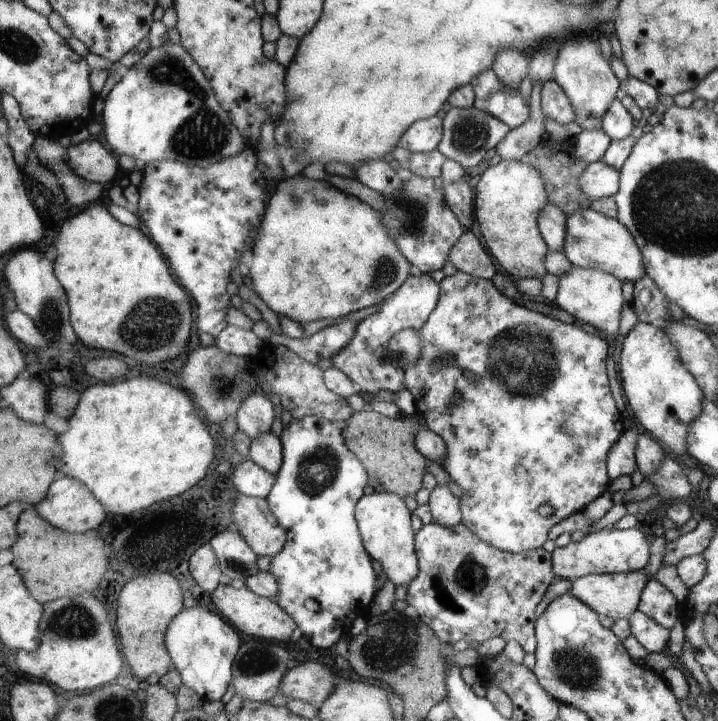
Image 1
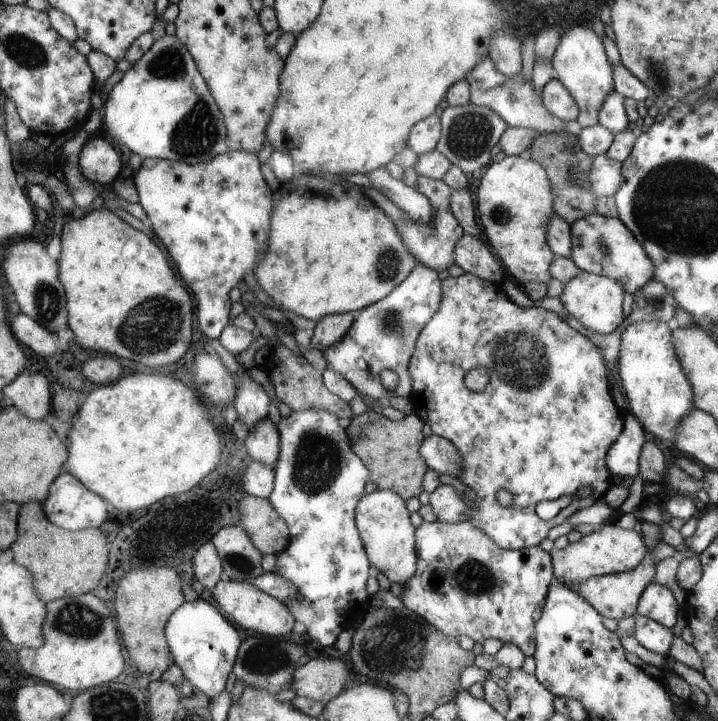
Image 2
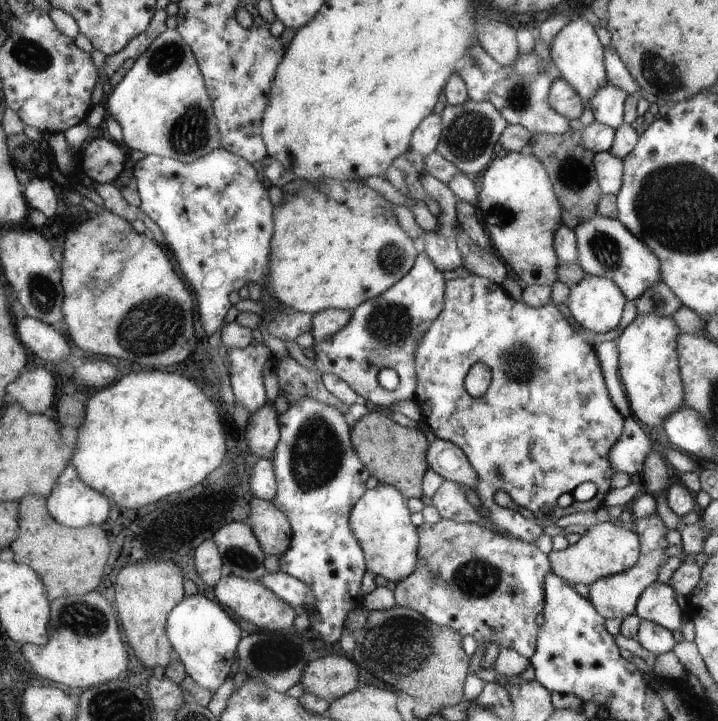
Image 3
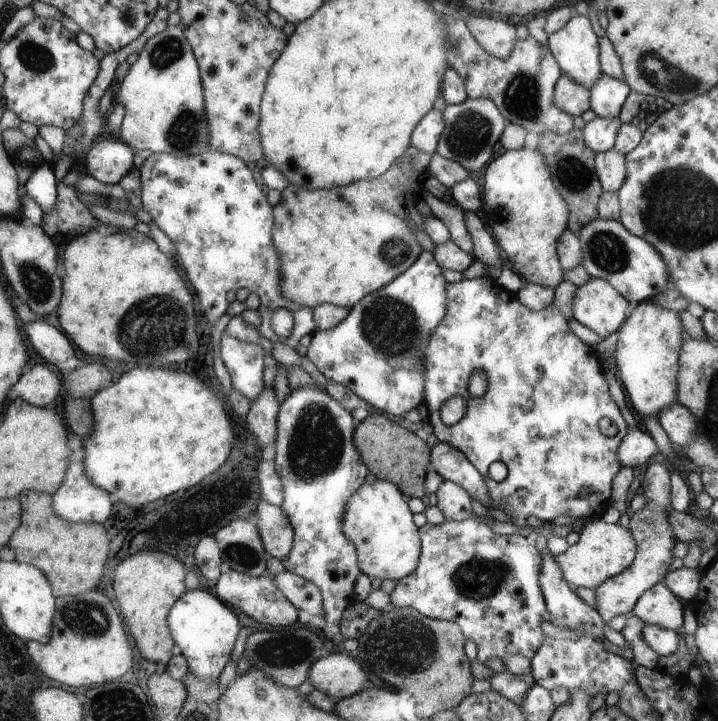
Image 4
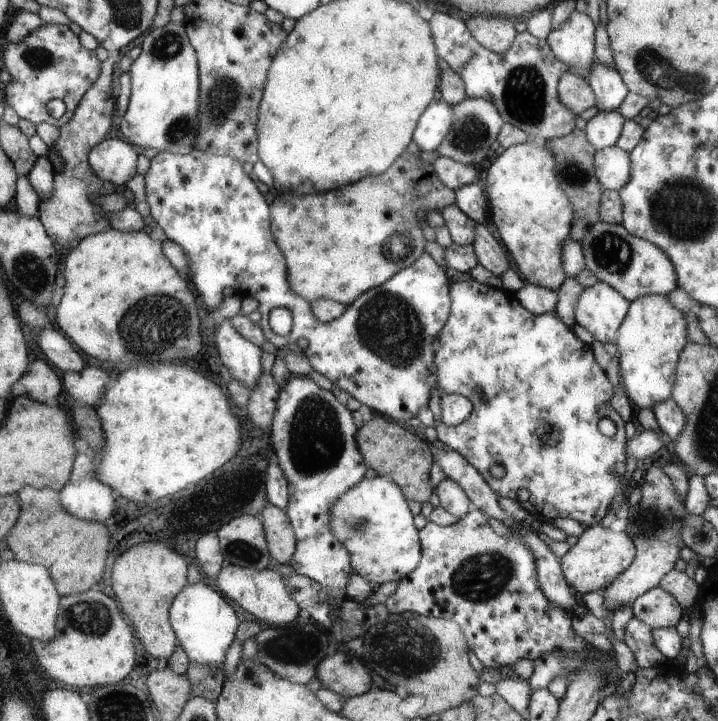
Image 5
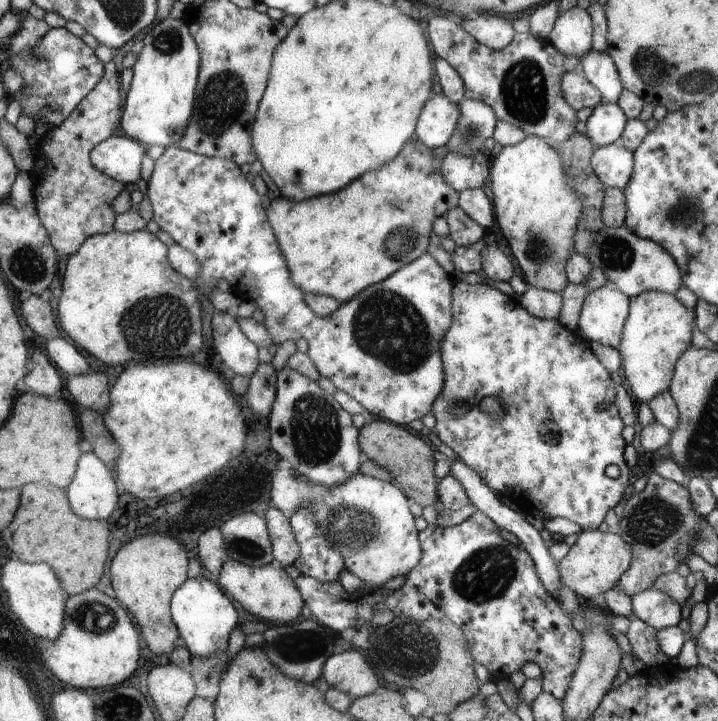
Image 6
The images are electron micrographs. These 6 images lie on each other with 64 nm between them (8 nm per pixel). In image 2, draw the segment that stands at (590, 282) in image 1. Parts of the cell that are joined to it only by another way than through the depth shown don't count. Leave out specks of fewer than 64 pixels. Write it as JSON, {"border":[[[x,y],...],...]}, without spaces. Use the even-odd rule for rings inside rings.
{"border":[[[586,271],[578,274],[569,283],[565,284],[564,292],[559,296],[568,312],[590,331],[610,335],[614,328],[622,322],[622,300],[624,288],[618,280]]]}

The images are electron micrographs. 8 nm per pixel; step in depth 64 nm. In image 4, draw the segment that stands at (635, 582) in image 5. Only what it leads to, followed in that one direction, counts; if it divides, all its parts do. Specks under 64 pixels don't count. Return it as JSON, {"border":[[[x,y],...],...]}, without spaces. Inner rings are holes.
{"border":[[[650,464],[644,480],[640,482],[639,492],[644,494],[646,505],[637,511],[629,511],[630,523],[628,530],[632,532],[638,546],[638,554],[634,562],[626,571],[619,575],[606,579],[594,590],[597,596],[597,608],[604,621],[610,622],[615,616],[632,614],[635,604],[650,590],[666,578],[670,571],[670,564],[674,560],[672,550],[678,540],[669,521],[669,509],[671,508],[671,472],[664,464]]]}

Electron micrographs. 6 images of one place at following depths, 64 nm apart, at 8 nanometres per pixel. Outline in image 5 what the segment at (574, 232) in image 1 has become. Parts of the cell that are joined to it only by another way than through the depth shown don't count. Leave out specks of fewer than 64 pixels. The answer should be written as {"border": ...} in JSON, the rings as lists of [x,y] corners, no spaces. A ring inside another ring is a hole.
{"border":[[[598,221],[582,239],[582,250],[587,268],[628,300],[651,294],[667,295],[679,286],[678,273],[667,253],[659,245],[629,233],[622,224]]]}

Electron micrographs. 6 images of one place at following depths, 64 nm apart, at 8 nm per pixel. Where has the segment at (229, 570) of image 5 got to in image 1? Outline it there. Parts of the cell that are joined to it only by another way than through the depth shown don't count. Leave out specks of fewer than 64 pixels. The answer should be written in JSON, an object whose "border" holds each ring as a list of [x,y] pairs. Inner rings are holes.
{"border":[[[220,585],[210,593],[210,598],[212,598],[214,606],[218,608],[220,616],[225,618],[236,630],[250,636],[249,638],[284,644],[288,643],[290,630],[296,628],[296,621],[292,620],[292,617],[284,612],[283,608],[280,608],[276,600],[261,597],[259,593],[252,592],[246,586],[240,589],[236,586]]]}

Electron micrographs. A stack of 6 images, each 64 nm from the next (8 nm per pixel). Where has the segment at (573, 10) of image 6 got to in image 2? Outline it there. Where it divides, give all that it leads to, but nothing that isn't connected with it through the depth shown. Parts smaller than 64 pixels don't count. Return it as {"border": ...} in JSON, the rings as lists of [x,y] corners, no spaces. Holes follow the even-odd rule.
{"border":[[[578,24],[567,28],[560,35],[560,42],[551,58],[554,78],[564,83],[579,104],[580,114],[577,121],[584,128],[598,124],[598,112],[602,108],[603,98],[613,90],[613,72],[606,57],[602,39],[586,26]]]}

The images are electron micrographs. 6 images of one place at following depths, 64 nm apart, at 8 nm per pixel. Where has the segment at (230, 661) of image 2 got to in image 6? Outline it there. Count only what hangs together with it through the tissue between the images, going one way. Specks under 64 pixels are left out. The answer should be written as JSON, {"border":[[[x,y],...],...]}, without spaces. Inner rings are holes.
{"border":[[[204,574],[188,578],[171,598],[171,616],[191,653],[200,656],[219,655],[229,645],[229,634],[240,620],[234,604],[220,586]]]}

